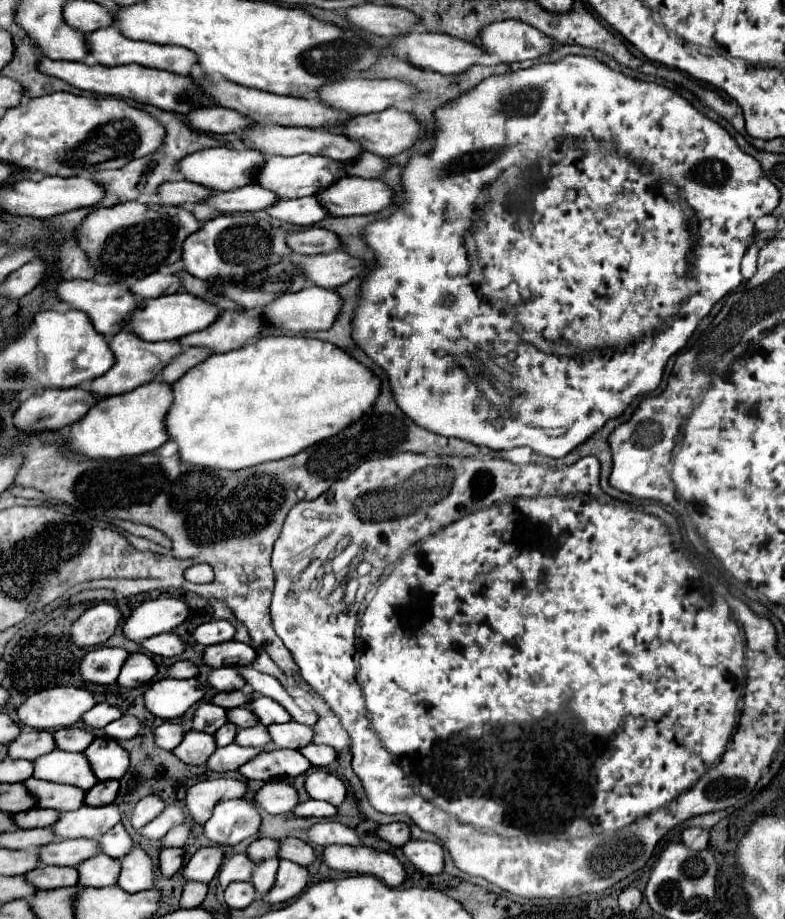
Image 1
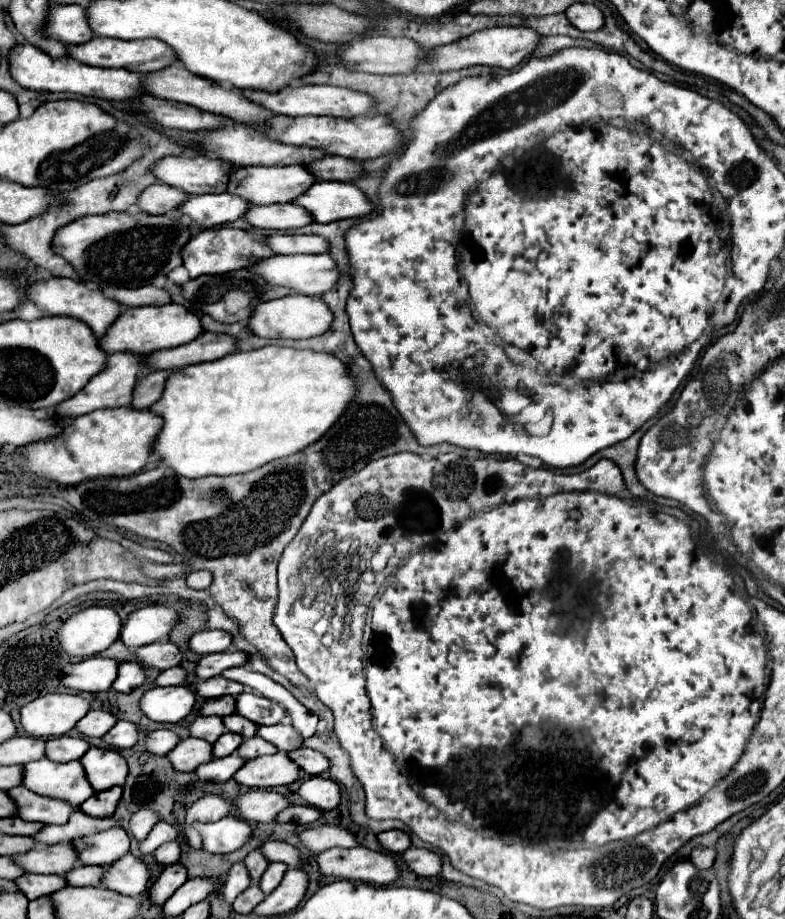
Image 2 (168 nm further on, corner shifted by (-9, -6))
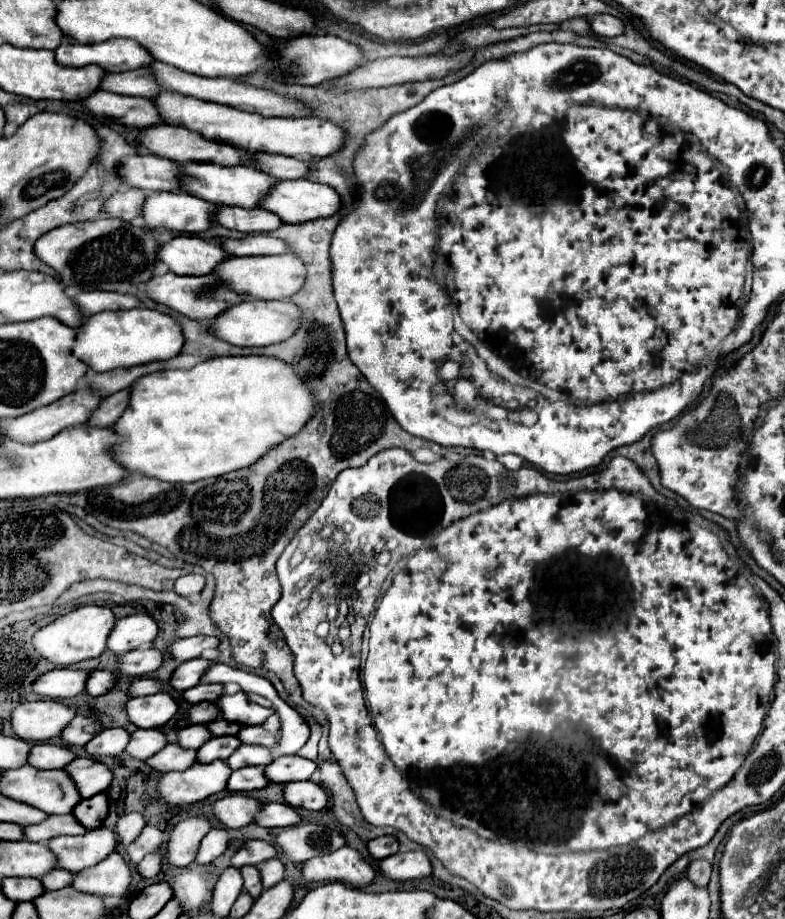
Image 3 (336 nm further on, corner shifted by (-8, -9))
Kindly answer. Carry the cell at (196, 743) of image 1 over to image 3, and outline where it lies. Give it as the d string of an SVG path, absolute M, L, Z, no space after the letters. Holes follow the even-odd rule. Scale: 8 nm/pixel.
M166 745L156 755L152 755L146 763L152 769L164 773L164 771L184 771L194 761L196 761L196 751L188 751L178 745Z

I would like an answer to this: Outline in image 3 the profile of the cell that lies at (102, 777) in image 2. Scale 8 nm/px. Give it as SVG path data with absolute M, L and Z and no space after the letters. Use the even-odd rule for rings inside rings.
M74 759L70 761L64 771L70 775L70 779L74 781L78 793L82 795L82 799L88 799L92 795L98 795L102 791L108 789L108 783L112 781L112 773L108 771L108 767L104 767L104 763L94 761L94 759Z

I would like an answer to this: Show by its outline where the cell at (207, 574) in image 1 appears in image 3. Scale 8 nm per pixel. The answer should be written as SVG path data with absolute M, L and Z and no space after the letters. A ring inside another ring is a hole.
M184 575L174 583L174 591L180 597L190 597L190 595L198 595L204 589L206 579L202 575Z

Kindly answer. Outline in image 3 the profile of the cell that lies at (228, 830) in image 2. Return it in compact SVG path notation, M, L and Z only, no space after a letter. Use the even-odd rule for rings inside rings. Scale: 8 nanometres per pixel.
M214 827L210 829L202 843L200 843L200 849L196 853L196 863L200 865L208 865L212 863L216 857L220 857L228 847L228 833L226 829L220 829L220 827Z

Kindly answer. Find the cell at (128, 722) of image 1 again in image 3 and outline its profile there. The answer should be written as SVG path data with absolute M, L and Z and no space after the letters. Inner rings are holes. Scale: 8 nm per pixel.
M102 729L84 745L84 751L90 757L106 757L106 755L116 757L124 751L126 745L128 733L124 729Z

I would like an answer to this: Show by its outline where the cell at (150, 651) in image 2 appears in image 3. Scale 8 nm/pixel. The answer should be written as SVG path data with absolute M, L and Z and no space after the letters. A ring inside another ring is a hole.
M136 649L118 657L118 673L126 677L142 677L156 671L160 663L162 653L158 649Z

